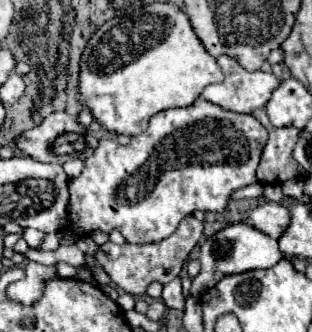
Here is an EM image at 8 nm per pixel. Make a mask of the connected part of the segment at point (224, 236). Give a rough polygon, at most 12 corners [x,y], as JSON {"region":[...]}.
{"region":[[246,222],[228,224],[200,248],[200,298],[220,276],[272,268],[278,242]]}

